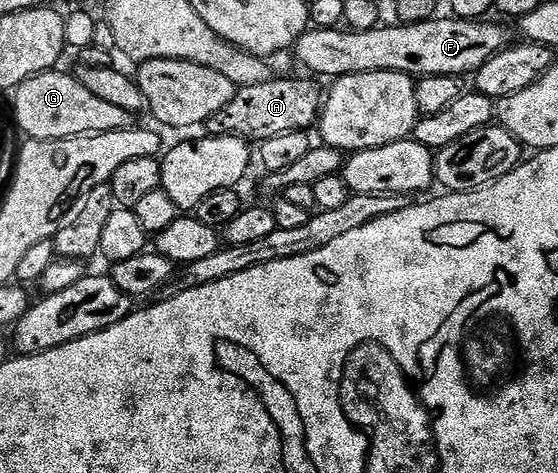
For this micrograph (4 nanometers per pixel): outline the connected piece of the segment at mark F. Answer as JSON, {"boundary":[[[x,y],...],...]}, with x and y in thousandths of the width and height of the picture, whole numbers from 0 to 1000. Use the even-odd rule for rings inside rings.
{"boundary":[[[810,34],[780,38],[717,51],[719,55],[685,51],[674,63],[658,68],[620,61],[618,72],[609,72],[613,66],[604,59],[556,59],[523,97],[522,114],[556,148],[556,159],[577,156],[588,169],[681,148],[713,148],[724,156],[771,165],[789,156],[846,159],[867,131],[880,127],[880,118],[914,95],[910,68],[901,57],[889,55],[884,42],[842,42]]]}

